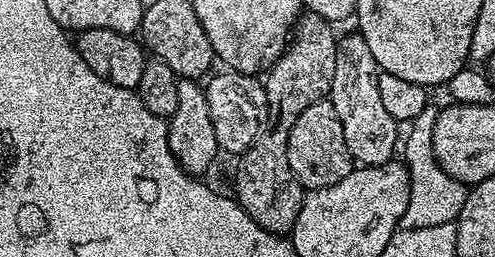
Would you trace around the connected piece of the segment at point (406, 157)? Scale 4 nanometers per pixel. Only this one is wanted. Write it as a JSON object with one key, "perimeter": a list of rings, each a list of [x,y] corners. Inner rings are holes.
{"perimeter":[[[429,104],[422,116],[415,118],[407,127],[408,135],[402,138],[402,161],[408,168],[410,180],[410,200],[406,204],[406,212],[400,217],[399,229],[434,228],[438,224],[450,224],[459,219],[462,208],[468,199],[469,187],[456,178],[451,178],[436,159],[432,147],[434,124],[438,110]]]}

